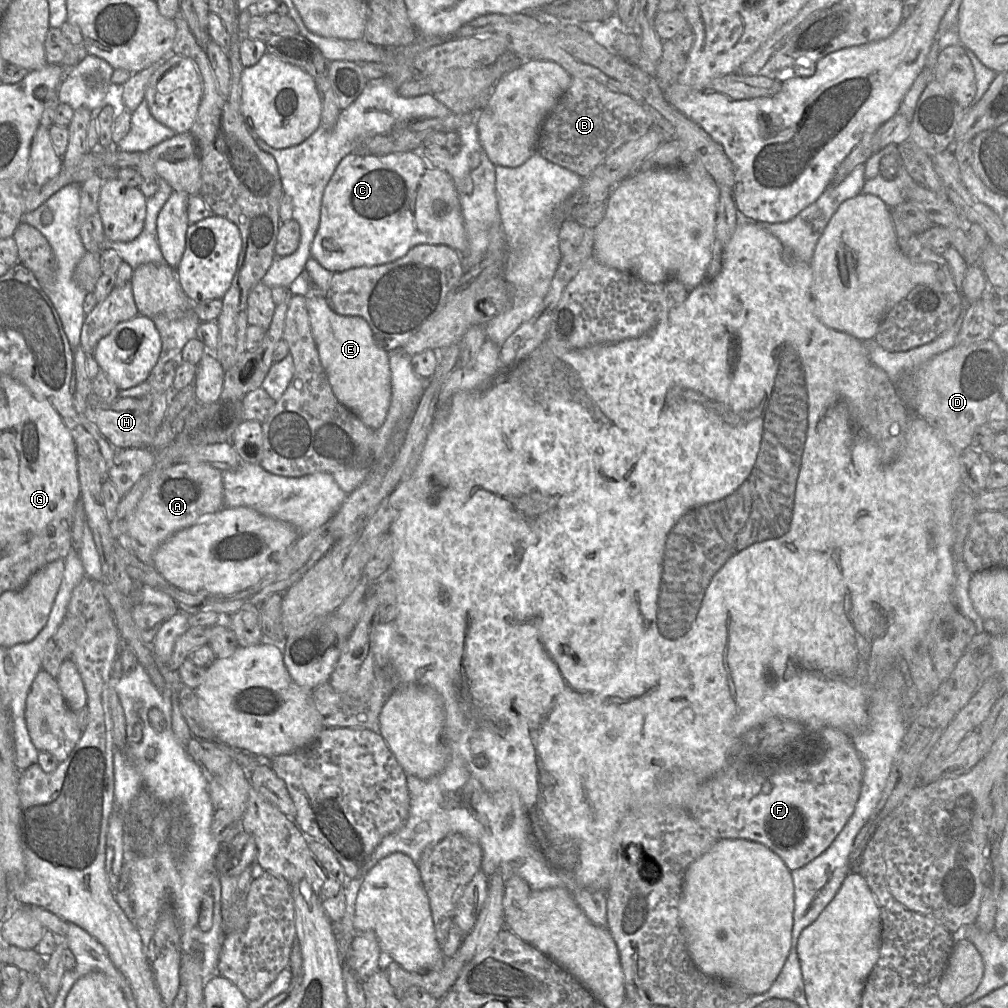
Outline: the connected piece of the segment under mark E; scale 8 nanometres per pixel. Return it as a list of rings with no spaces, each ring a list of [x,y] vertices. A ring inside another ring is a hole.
[[[325,296],[305,297],[319,358],[334,396],[364,425],[379,429],[386,419],[390,405],[390,353],[377,344],[369,324],[363,318],[336,313]]]

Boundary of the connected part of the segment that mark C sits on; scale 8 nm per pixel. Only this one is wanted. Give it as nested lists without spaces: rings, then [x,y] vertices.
[[[415,151],[383,156],[349,154],[344,157],[324,190],[320,223],[311,244],[310,258],[326,270],[336,273],[393,262],[421,244],[445,245],[456,251],[464,249],[468,270],[471,269],[462,205],[452,177]]]

